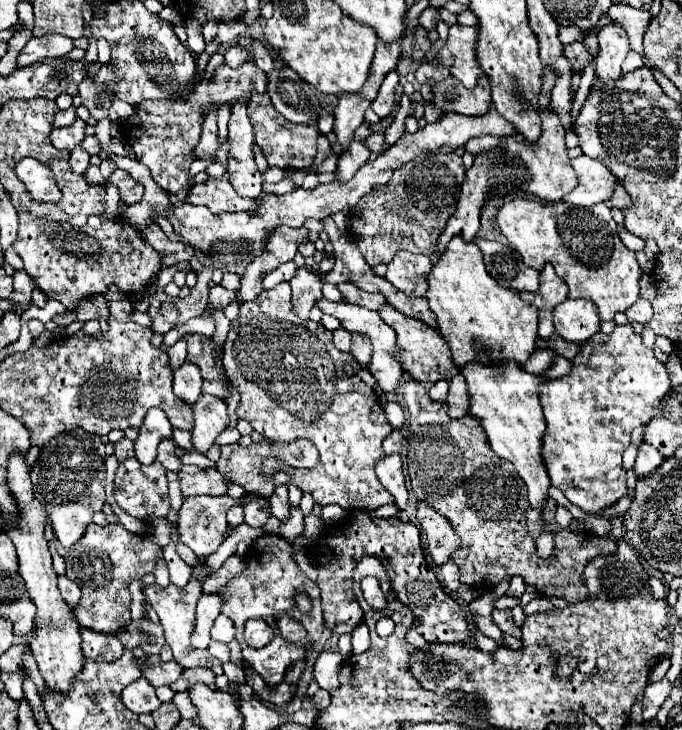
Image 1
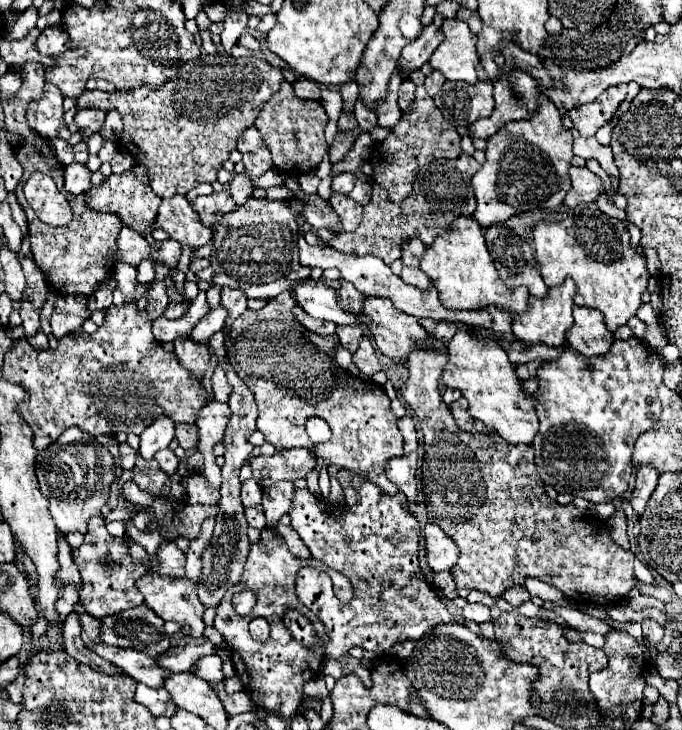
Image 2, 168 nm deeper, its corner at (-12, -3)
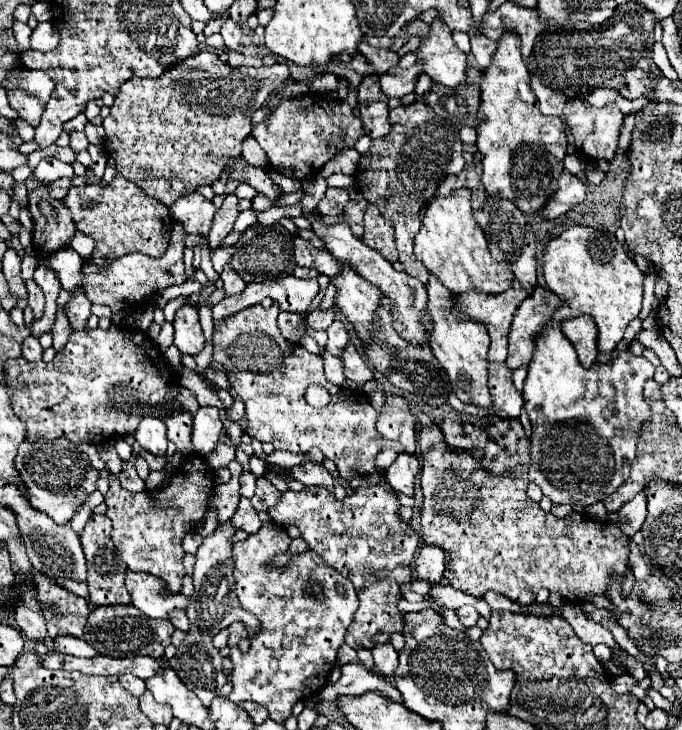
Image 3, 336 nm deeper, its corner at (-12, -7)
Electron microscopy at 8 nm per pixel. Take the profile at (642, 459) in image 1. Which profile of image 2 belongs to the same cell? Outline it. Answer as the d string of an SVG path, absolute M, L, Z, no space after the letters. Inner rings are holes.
M648 463L638 467L636 485L634 485L634 499L630 501L630 505L634 507L634 511L638 515L642 515L642 511L646 507L646 501L650 499L652 491L656 489L658 477L660 477L660 471L656 471L656 467L648 467Z

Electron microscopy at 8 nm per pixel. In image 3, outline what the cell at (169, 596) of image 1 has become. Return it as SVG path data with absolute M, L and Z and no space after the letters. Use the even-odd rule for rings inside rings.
M126 571L126 589L130 593L130 601L150 619L168 619L168 613L174 609L184 609L188 605L188 597L176 593L162 595L162 581L148 573Z

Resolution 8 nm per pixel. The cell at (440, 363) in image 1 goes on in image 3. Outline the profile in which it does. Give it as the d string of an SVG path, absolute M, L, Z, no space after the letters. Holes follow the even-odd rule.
M344 265L340 269L340 275L332 277L330 281L336 285L334 303L354 325L358 337L368 339L372 319L376 317L376 307L380 305L380 289L356 275L348 265Z

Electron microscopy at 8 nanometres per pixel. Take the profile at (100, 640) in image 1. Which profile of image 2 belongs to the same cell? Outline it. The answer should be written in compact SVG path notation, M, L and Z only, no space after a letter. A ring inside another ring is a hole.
M74 605L76 613L80 615L80 621L82 621L82 641L86 645L92 645L92 643L102 643L100 639L100 619L94 619L90 617L82 605Z

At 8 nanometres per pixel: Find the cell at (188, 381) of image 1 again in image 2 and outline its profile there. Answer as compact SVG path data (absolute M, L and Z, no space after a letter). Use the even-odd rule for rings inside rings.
M190 337L174 341L174 353L178 357L180 367L184 367L190 375L206 375L210 369L210 357L206 345L194 343Z

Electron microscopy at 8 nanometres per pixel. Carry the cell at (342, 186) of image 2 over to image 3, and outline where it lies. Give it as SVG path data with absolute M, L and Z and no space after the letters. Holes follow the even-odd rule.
M326 189L326 195L320 199L318 203L318 213L320 215L340 215L346 207L346 203L350 201L346 189Z

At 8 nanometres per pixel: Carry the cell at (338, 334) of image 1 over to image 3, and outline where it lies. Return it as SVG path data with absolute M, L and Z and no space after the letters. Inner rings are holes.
M334 321L334 323L326 329L326 333L328 333L326 351L332 353L334 357L338 357L338 355L344 351L346 343L348 343L348 331L346 331L344 323L342 323L342 321Z

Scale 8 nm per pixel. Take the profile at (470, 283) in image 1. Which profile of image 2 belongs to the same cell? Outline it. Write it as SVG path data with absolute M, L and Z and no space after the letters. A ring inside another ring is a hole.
M472 217L454 219L452 231L436 237L432 247L426 249L424 257L420 259L420 269L432 279L432 285L438 289L440 303L444 303L444 307L452 311L478 311L488 307L500 307L514 317L520 315L524 307L528 307L528 289L510 289L498 277L494 261L484 243L484 231L480 223L476 223Z

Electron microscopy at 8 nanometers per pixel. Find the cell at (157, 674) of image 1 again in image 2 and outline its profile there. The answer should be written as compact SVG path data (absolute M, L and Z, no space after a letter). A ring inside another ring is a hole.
M98 643L98 645L92 645L88 649L96 651L100 657L114 663L124 673L132 675L140 683L146 683L148 687L162 687L164 679L170 675L170 671L164 671L156 663L156 657L144 655L142 651L128 651L128 649L112 647L112 645L106 645L106 643Z

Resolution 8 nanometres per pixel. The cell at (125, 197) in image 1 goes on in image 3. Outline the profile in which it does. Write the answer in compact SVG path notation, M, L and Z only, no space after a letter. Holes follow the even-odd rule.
M116 173L112 183L106 187L100 185L70 187L62 203L70 209L76 229L80 229L84 235L96 241L94 253L88 259L88 263L96 267L106 269L114 259L132 251L150 257L160 257L168 249L172 233L170 231L172 219L168 215L168 207L164 207L164 203L160 203L158 199L144 195L144 191L136 183L124 179L120 173Z

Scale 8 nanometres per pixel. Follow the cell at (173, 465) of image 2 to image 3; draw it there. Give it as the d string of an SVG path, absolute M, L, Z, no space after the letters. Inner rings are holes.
M143 448L140 450L140 455L147 461L148 465L150 465L152 471L162 471L164 465L166 465L166 459L164 459L164 457L156 457L156 455L152 455L152 453Z

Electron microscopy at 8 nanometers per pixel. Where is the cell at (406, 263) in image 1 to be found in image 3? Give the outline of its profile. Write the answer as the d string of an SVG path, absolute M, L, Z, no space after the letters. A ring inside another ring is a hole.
M426 103L400 105L390 111L392 131L384 139L372 141L370 149L358 159L358 169L354 173L354 187L360 189L368 203L376 203L382 217L392 221L396 233L396 249L400 253L400 263L404 263L406 273L428 281L426 267L416 259L412 251L414 237L420 229L418 213L428 199L434 197L438 183L448 173L460 173L464 169L462 157L462 141L458 129L440 119L432 107Z

